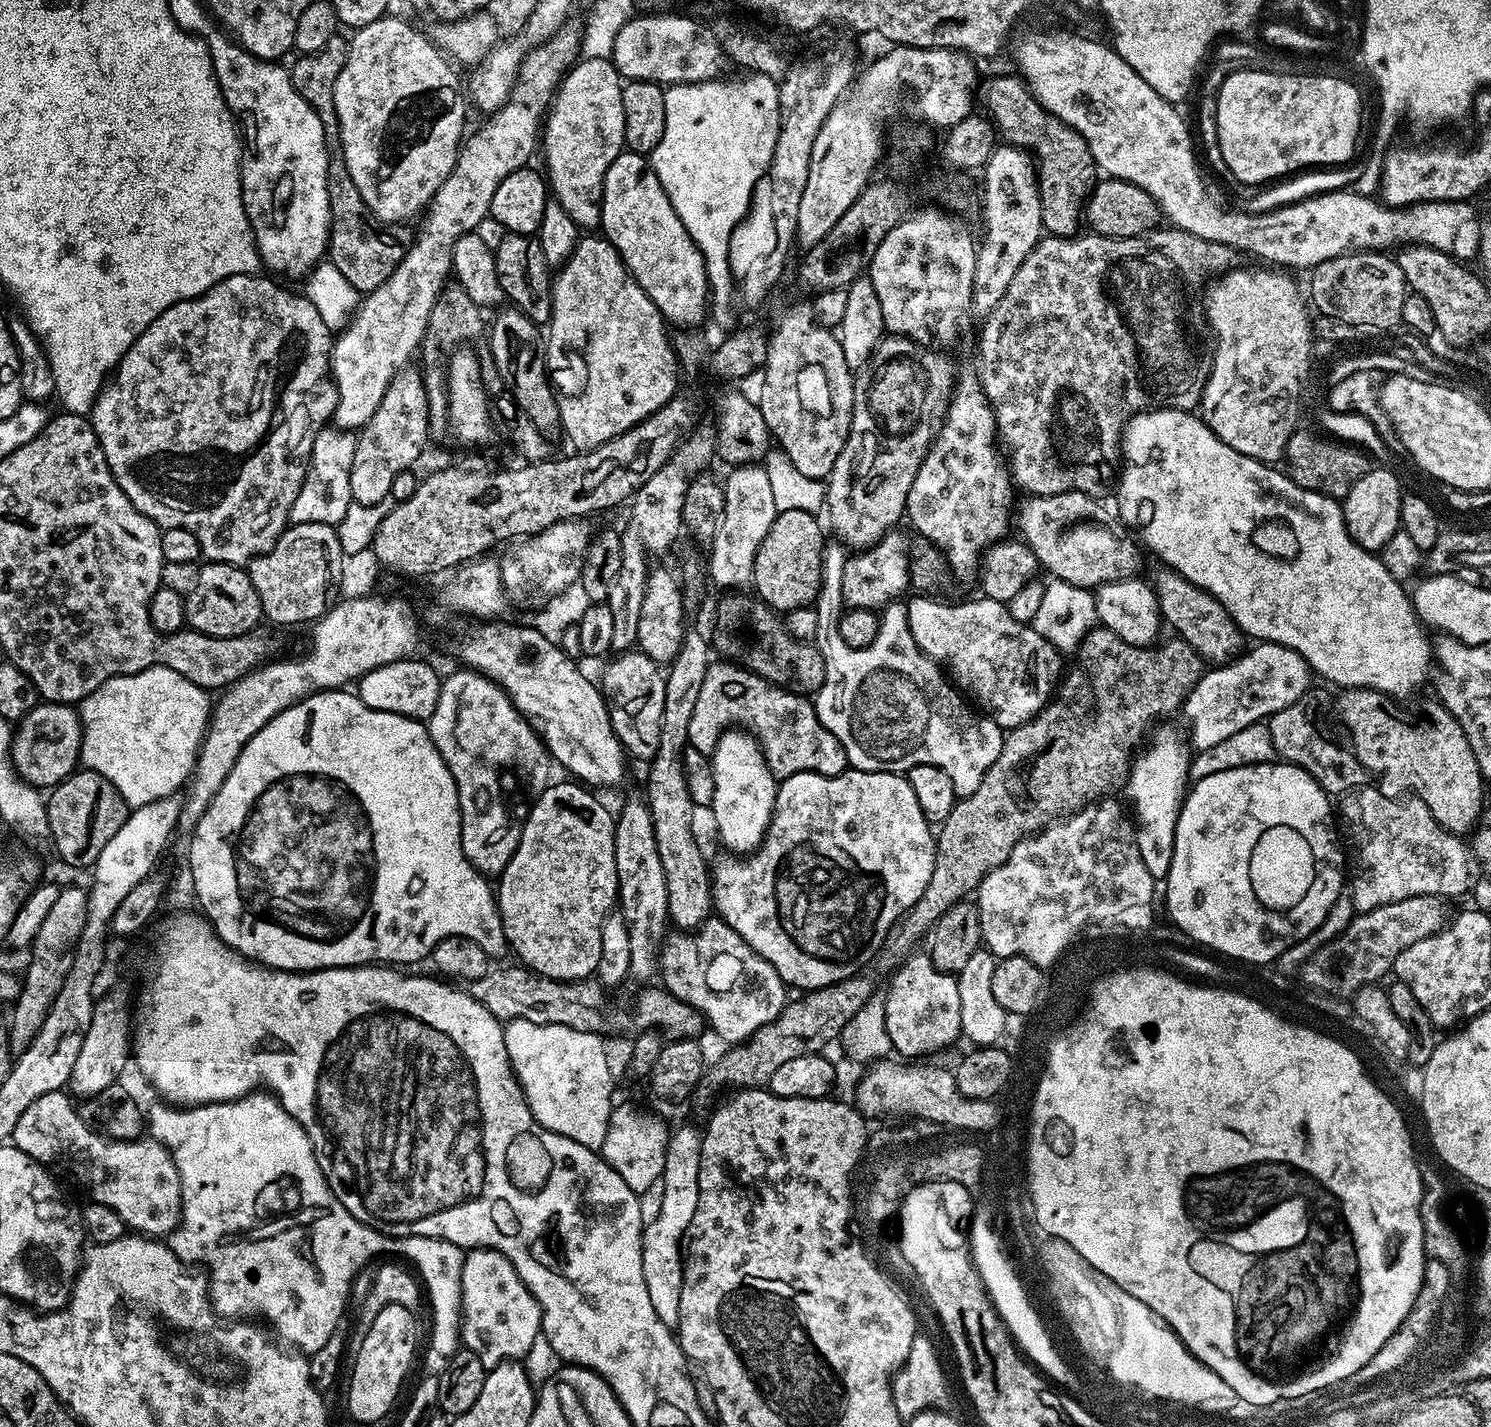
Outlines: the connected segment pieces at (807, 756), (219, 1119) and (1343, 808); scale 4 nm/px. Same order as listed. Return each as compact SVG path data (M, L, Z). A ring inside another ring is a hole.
M735 662L720 663L724 664L709 664L706 678L702 681L702 691L698 693L698 703L690 718L688 743L691 747L697 748L699 752L703 748L714 751L720 735L737 728L751 732L761 742L772 740L768 765L777 781L799 772L837 776L846 771L849 763L838 738L834 738L834 734L822 726L816 705L807 695L779 688Z
M264 1090L249 1092L248 1095L237 1100L227 1100L221 1104L202 1104L199 1106L165 1106L156 1102L152 1109L146 1112L146 1128L151 1139L156 1140L163 1148L167 1148L172 1156L174 1166L180 1175L180 1224L167 1237L166 1243L171 1252L185 1266L192 1264L205 1264L208 1267L208 1298L212 1301L212 1308L221 1318L256 1318L252 1316L265 1316L276 1327L275 1335L285 1345L293 1344L293 1349L304 1354L311 1354L329 1341L334 1334L338 1322L345 1319L344 1307L348 1304L348 1295L352 1292L352 1279L360 1272L363 1264L371 1262L375 1256L383 1252L393 1252L396 1256L405 1256L407 1263L418 1273L423 1287L426 1289L426 1300L432 1303L432 1348L441 1358L447 1358L455 1354L461 1347L460 1338L460 1283L462 1282L462 1266L466 1255L465 1249L438 1238L426 1238L425 1236L387 1236L385 1232L374 1230L354 1218L342 1202L330 1190L322 1170L318 1166L318 1158L314 1158L314 1150L306 1130L289 1114L275 1096Z
M1375 786L1355 788L1352 792L1345 792L1342 799L1339 801L1338 820L1342 825L1343 839L1346 841L1346 844L1346 839L1348 839L1348 844L1352 847L1352 856L1350 852L1350 893L1353 900L1353 906L1357 913L1369 912L1378 906L1386 906L1390 902L1398 902L1402 898L1414 898L1415 896L1439 896L1441 898L1449 898L1448 896L1460 896L1463 892L1465 895L1465 893L1469 891L1470 885L1474 880L1474 875L1472 876L1473 865L1470 863L1469 845L1465 843L1461 837L1455 836L1453 832L1445 830L1434 818L1434 814L1430 809L1426 807L1419 798L1404 799L1395 796L1387 796L1386 794L1382 794L1379 788Z

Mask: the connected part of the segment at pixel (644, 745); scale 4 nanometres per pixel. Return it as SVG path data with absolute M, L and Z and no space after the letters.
M639 650L613 655L608 662L604 668L602 691L614 734L619 738L625 753L643 762L650 762L657 754L658 738L662 734L662 705L666 699L665 673L661 665Z

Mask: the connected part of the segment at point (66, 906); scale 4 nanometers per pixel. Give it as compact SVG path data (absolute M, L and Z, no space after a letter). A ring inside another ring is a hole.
M63 887L54 906L50 906L50 914L38 926L38 934L32 940L30 953L32 961L28 964L28 973L22 976L20 997L11 1005L12 1024L7 1025L8 1048L13 1053L24 1052L34 1042L38 1030L42 1030L42 1022L46 1022L46 1014L52 1008L54 998L58 998L58 990L62 990L62 982L66 982L66 974L70 974L70 966L74 962L76 943L88 925L88 892L80 888Z

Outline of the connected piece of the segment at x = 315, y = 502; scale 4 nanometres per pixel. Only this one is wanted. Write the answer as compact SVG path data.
M326 426L314 438L314 450L294 506L290 506L289 521L292 524L331 524L337 526L346 515L346 510L353 502L350 494L350 469L354 467L354 450L357 433L352 430L341 430L335 426Z

